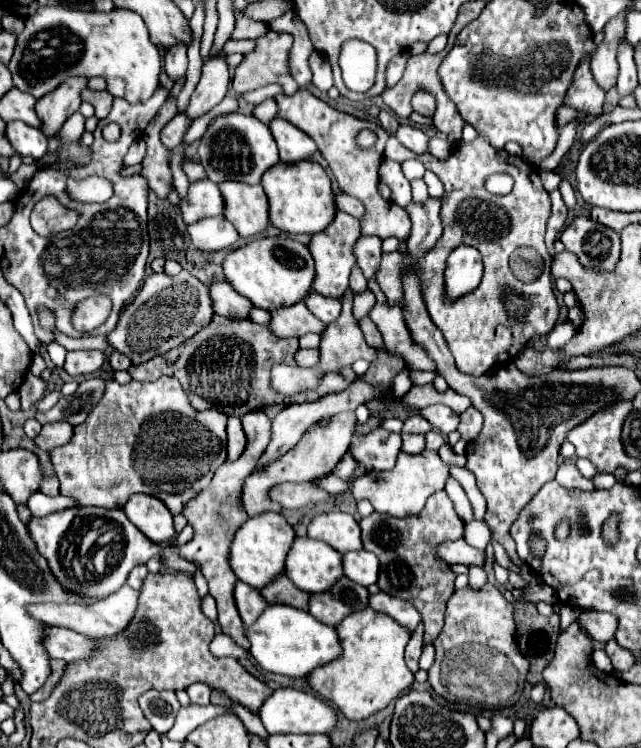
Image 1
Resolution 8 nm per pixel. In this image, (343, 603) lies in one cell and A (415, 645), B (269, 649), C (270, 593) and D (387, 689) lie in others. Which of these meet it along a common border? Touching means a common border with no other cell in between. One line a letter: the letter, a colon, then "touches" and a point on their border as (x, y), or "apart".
A: apart
B: touches (319, 620)
C: touches (308, 602)
D: touches (350, 614)

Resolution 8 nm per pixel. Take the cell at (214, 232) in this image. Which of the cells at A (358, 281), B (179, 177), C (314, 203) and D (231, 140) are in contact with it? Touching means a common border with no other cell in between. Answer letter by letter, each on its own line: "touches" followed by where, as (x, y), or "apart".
A: apart
B: apart
C: apart
D: apart

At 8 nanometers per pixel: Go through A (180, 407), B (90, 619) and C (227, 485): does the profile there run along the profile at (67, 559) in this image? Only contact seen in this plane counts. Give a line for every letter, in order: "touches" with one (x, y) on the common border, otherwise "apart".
A: touches (99, 507)
B: touches (111, 593)
C: touches (182, 557)

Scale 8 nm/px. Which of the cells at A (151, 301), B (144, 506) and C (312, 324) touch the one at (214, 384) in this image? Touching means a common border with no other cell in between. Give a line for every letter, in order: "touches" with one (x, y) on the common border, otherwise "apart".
A: touches (177, 346)
B: apart
C: touches (279, 336)

